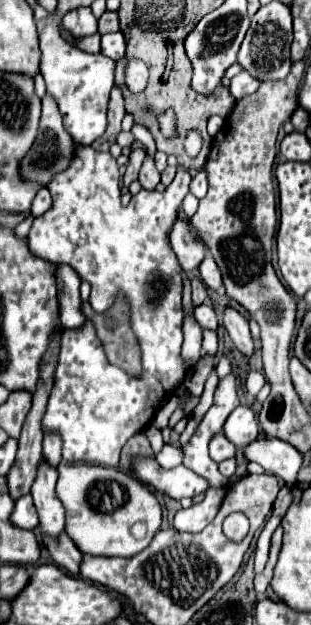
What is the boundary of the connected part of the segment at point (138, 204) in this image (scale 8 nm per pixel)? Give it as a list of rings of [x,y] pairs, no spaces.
[[[81,146],[81,152],[77,152],[77,158],[73,158],[73,164],[67,168],[67,172],[61,172],[61,176],[55,176],[53,184],[49,184],[49,192],[51,192],[51,198],[53,198],[53,206],[51,210],[47,210],[43,216],[37,216],[33,220],[33,226],[31,226],[31,232],[29,232],[29,248],[33,250],[33,254],[39,254],[39,256],[45,256],[47,260],[51,262],[63,262],[67,266],[71,266],[79,278],[83,282],[89,282],[91,284],[91,296],[89,296],[89,304],[93,306],[95,312],[103,314],[107,312],[115,300],[119,296],[127,298],[129,302],[129,324],[131,324],[131,330],[141,346],[141,358],[143,358],[143,374],[141,378],[131,378],[127,374],[121,374],[121,368],[117,366],[111,366],[107,362],[107,356],[103,352],[103,346],[99,342],[99,338],[95,336],[95,332],[85,332],[83,330],[65,330],[63,332],[63,338],[61,338],[61,352],[59,352],[59,360],[57,360],[57,368],[55,368],[55,382],[53,382],[53,390],[51,390],[51,398],[49,398],[49,404],[47,404],[47,410],[45,410],[45,416],[41,420],[41,430],[43,432],[51,432],[51,434],[59,434],[61,440],[63,440],[63,460],[67,460],[69,464],[75,464],[75,462],[85,462],[85,464],[101,464],[101,466],[117,466],[119,464],[119,454],[121,454],[121,448],[125,446],[125,442],[139,430],[143,430],[149,420],[153,418],[155,410],[167,400],[165,396],[171,394],[175,390],[175,386],[181,382],[181,378],[185,376],[185,364],[181,360],[181,344],[183,344],[183,310],[181,310],[181,292],[183,292],[183,278],[181,278],[181,264],[171,248],[171,242],[169,242],[169,232],[175,224],[175,218],[177,218],[177,210],[185,198],[185,194],[189,192],[189,182],[191,182],[191,174],[185,170],[185,168],[177,168],[177,176],[175,180],[163,190],[158,192],[157,190],[141,189],[139,194],[133,196],[131,204],[129,206],[123,206],[121,204],[121,186],[120,186],[121,174],[119,166],[115,162],[115,158],[109,154],[109,152],[95,152],[91,146]]]

